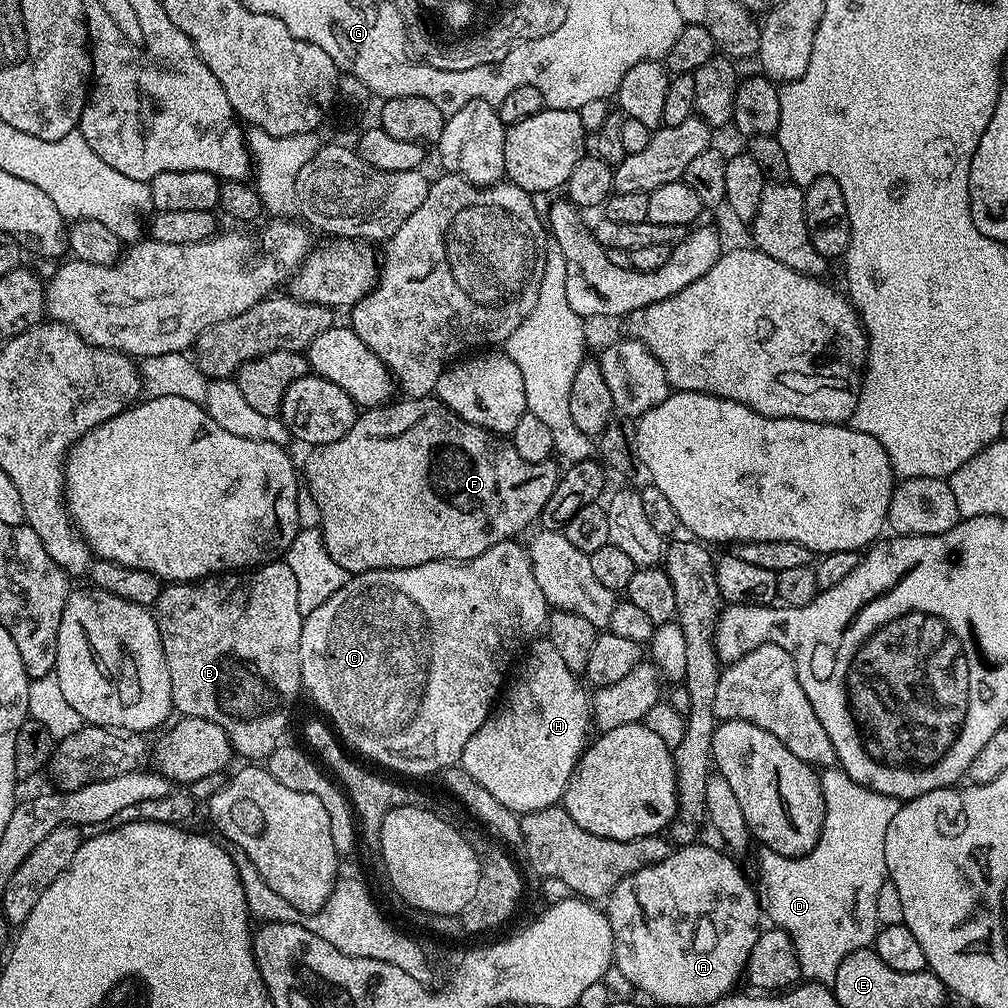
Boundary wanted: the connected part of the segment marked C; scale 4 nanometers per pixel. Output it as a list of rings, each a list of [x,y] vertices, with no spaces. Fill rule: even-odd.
[[[515,539],[503,540],[501,544],[490,546],[482,554],[478,554],[478,558],[463,562],[435,560],[413,568],[383,568],[355,573],[322,606],[305,616],[300,639],[300,678],[303,691],[312,695],[313,702],[338,729],[339,739],[353,753],[361,752],[365,761],[373,760],[374,763],[381,764],[384,768],[393,768],[404,776],[432,776],[435,772],[440,774],[459,761],[466,742],[474,738],[474,734],[492,715],[497,703],[496,695],[499,694],[500,687],[501,692],[505,687],[504,675],[507,674],[512,659],[521,655],[520,644],[527,645],[535,641],[545,631],[550,615],[550,606],[538,586],[538,578],[534,578],[525,545],[516,543],[520,542]]]

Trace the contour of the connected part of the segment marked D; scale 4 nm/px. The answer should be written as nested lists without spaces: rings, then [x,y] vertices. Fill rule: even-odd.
[[[839,766],[825,767],[819,777],[824,821],[814,850],[810,850],[807,856],[783,856],[777,852],[761,851],[758,892],[767,919],[769,916],[772,919],[769,921],[792,939],[801,977],[814,984],[831,986],[846,954],[854,954],[863,948],[871,949],[876,943],[878,890],[882,890],[888,880],[886,830],[894,814],[898,814],[901,801],[854,782],[854,778],[846,775]]]

